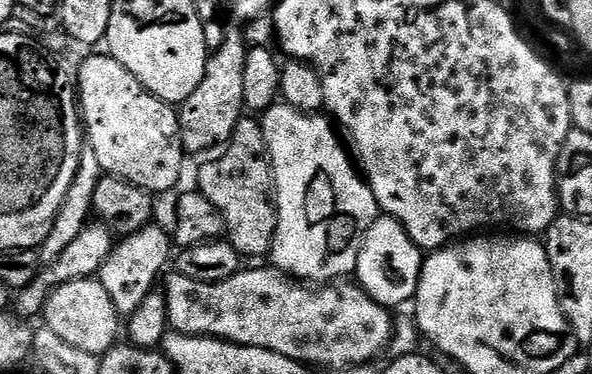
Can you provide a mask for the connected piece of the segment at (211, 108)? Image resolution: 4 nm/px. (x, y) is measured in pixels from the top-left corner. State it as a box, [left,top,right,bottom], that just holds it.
[178,27,249,152]

